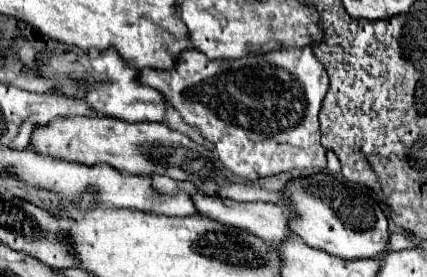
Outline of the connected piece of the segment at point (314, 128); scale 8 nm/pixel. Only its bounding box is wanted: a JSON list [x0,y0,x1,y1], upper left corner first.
[138,47,328,181]

